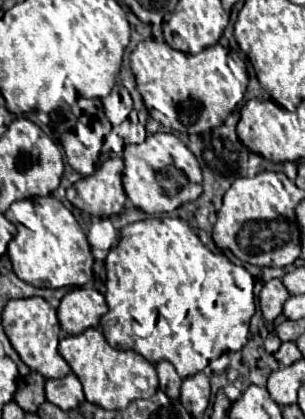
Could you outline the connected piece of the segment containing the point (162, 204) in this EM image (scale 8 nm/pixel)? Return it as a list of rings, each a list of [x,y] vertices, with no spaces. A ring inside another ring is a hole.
[[[154,133],[154,135],[148,135],[144,139],[144,143],[138,143],[138,145],[126,145],[124,147],[124,175],[122,175],[122,183],[124,183],[124,191],[128,195],[128,199],[138,207],[142,209],[144,213],[148,215],[160,215],[160,213],[170,213],[174,211],[176,207],[188,203],[188,201],[194,201],[200,197],[202,193],[202,169],[200,169],[200,163],[196,161],[194,153],[172,133]],[[166,165],[174,165],[178,167],[180,171],[184,171],[184,175],[188,177],[188,185],[182,187],[178,191],[176,197],[168,197],[164,195],[164,191],[160,189],[160,185],[156,183],[156,171],[166,167]]]

